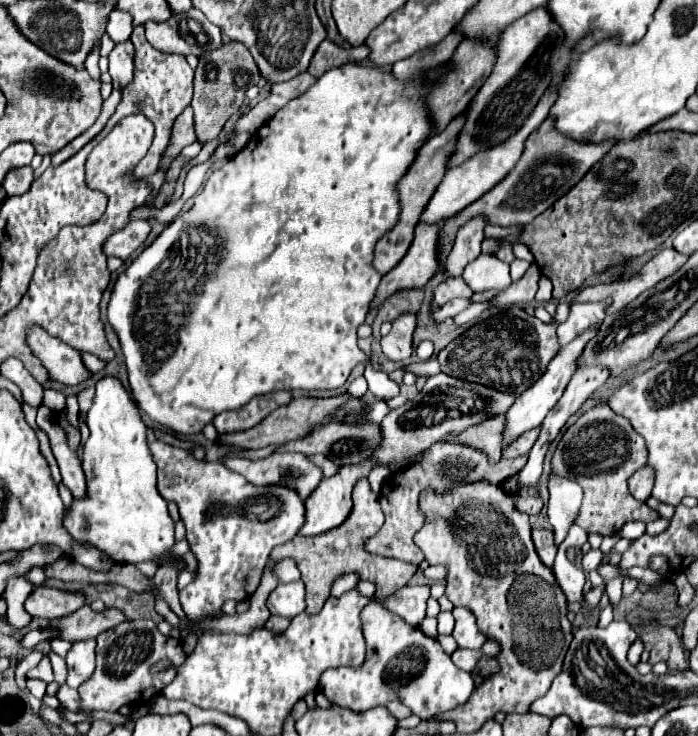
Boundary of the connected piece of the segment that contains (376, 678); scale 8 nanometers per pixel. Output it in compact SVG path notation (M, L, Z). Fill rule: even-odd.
M369 602L361 610L363 636L367 642L367 658L361 668L329 668L321 674L319 688L329 702L355 708L357 712L375 708L375 704L389 704L399 698L421 720L457 708L473 692L473 676L457 668L451 656L443 652L435 638L421 632L419 626L407 624L401 616L393 616L391 610L379 602Z

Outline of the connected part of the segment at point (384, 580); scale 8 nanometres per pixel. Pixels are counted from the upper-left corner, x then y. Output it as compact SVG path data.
M365 478L365 480L359 480L355 484L355 488L353 488L353 510L339 528L333 528L333 530L323 532L321 536L313 536L313 538L295 536L293 540L273 548L269 558L273 562L279 562L283 558L293 558L295 560L295 564L301 572L301 580L305 582L305 590L307 590L305 612L309 612L309 614L319 614L321 612L321 606L331 596L333 582L343 574L357 574L361 580L373 582L377 586L375 598L383 602L389 596L393 596L399 588L409 584L409 580L417 572L417 566L413 566L409 562L403 562L403 560L395 560L395 558L375 556L375 554L369 554L365 550L365 542L381 528L381 524L383 524L383 512L381 512L379 500L371 492L369 482Z

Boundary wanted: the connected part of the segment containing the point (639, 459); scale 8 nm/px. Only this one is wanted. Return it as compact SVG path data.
M609 404L591 408L571 428L567 428L553 454L553 472L579 482L585 492L575 524L589 534L611 536L629 520L641 520L645 524L657 520L657 512L645 502L635 500L627 490L627 478L635 470L647 466L647 454L645 440L633 430L629 420L615 414Z

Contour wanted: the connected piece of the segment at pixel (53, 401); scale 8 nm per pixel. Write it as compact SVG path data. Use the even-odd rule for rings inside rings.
M45 388L45 392L43 392L43 404L45 404L49 410L59 412L59 410L65 406L65 394L59 392L59 390Z

